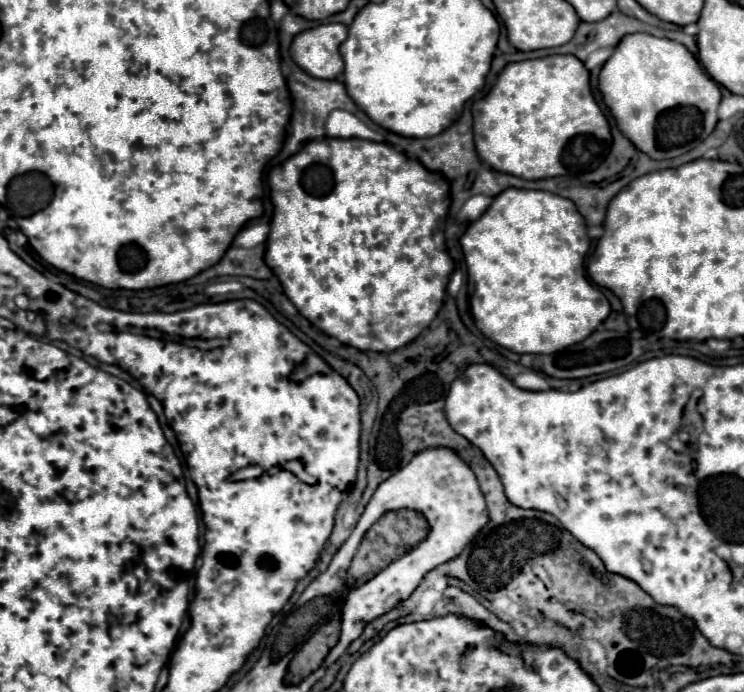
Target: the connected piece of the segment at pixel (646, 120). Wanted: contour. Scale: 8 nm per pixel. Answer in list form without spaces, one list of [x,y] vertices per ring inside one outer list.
[[[648,33],[624,35],[600,69],[598,89],[622,135],[650,159],[674,159],[688,153],[690,149],[698,147],[718,123],[718,105],[722,97],[718,83],[708,77],[696,57],[682,43],[672,39],[654,37]]]

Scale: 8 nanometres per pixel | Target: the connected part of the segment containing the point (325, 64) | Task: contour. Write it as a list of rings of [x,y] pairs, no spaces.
[[[324,23],[298,33],[292,41],[292,59],[310,75],[318,79],[338,79],[344,71],[344,61],[338,47],[348,35],[342,23]]]

